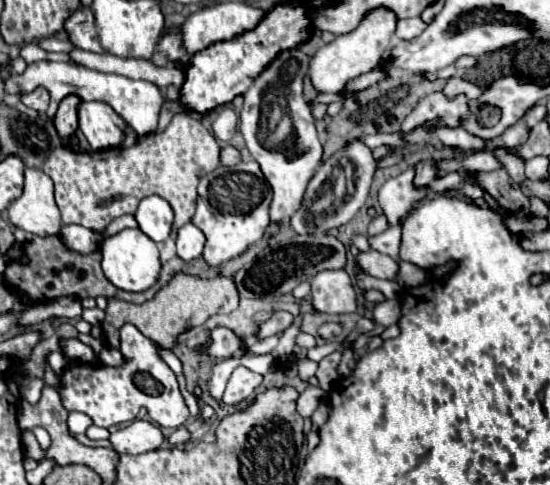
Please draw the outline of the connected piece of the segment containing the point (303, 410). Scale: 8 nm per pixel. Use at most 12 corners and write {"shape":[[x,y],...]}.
{"shape":[[308,385],[296,401],[298,413],[310,417],[324,391]]}

